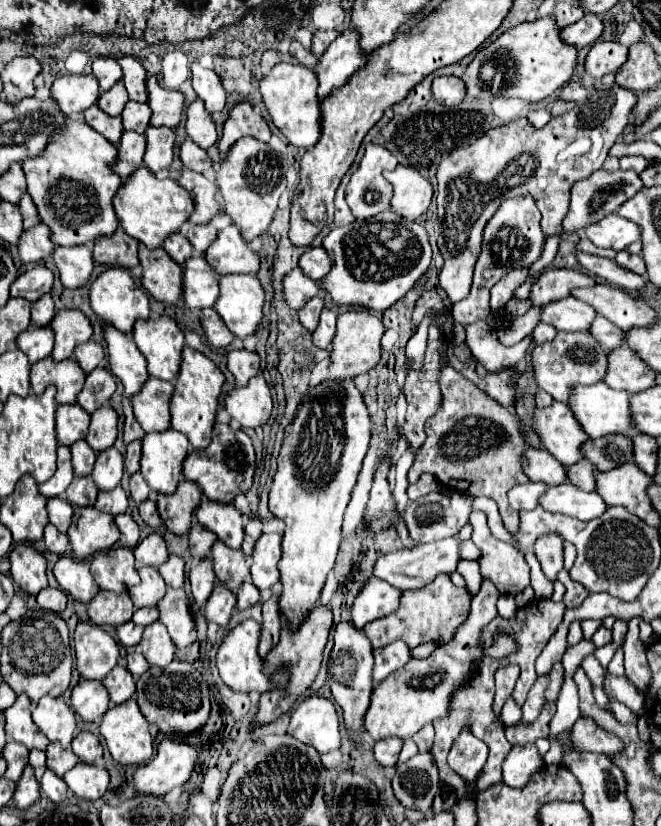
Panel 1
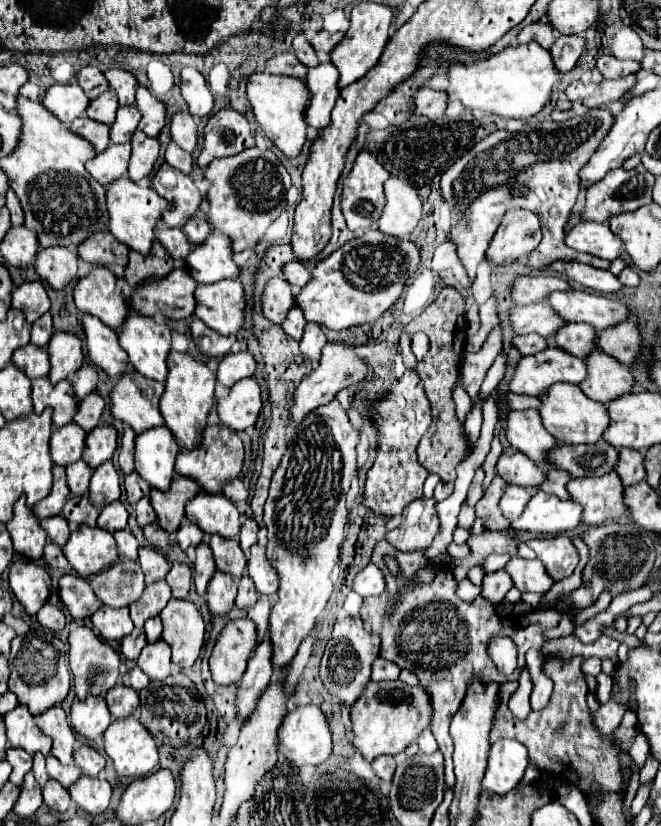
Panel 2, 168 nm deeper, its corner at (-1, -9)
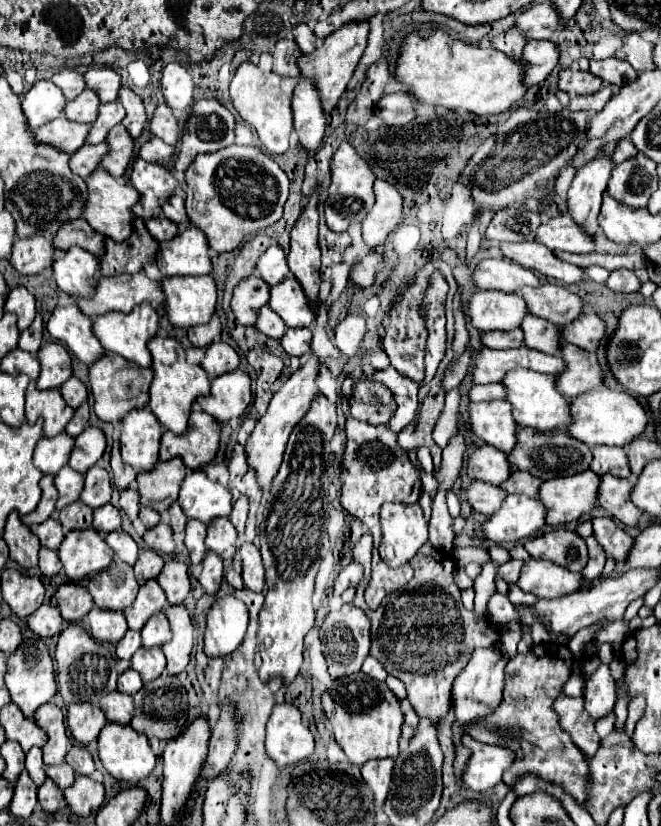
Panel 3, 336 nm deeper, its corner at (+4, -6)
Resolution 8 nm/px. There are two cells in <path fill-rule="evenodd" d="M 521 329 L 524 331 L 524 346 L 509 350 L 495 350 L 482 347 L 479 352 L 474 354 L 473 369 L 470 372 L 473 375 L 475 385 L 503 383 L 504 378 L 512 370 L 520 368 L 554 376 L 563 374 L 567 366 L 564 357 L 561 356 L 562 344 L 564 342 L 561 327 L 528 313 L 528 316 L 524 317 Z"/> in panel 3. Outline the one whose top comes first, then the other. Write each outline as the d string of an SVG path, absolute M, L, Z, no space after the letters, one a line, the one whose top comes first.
M528 313L528 316L524 317L521 329L524 331L524 342L528 348L548 355L561 355L564 342L561 327Z
M525 345L509 350L482 347L474 354L470 372L475 385L484 385L503 383L512 370L520 368L558 376L563 374L567 366L561 355L548 355Z

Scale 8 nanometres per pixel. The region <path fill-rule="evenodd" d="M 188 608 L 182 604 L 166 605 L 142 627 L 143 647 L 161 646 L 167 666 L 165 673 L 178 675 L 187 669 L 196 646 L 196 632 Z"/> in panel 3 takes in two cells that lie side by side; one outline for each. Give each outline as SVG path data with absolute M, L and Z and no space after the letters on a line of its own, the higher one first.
M182 604L166 605L163 608L171 628L172 637L161 645L167 666L165 673L178 675L187 669L196 646L194 620L190 618L188 608Z
M163 611L153 614L146 625L142 627L141 640L145 648L161 646L171 637L171 628Z

